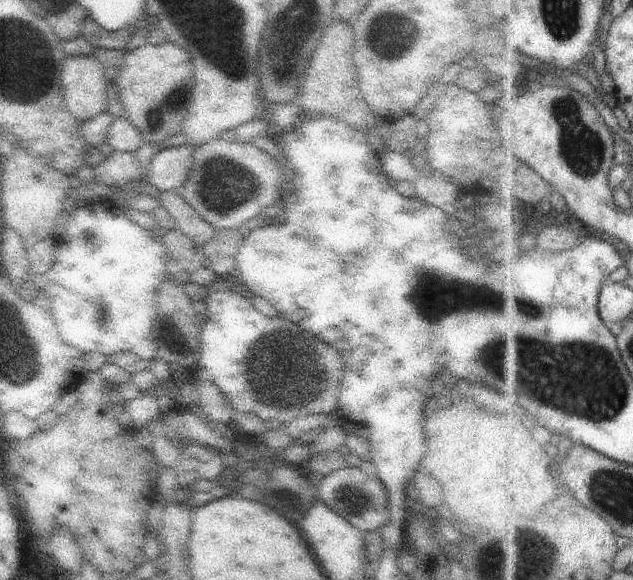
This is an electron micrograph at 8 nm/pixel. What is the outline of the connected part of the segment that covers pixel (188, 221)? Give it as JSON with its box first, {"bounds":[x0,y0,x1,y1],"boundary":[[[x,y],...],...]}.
{"bounds":[161,190,218,245],"boundary":[[[161,190],[162,206],[173,216],[177,227],[199,245],[207,243],[218,230],[206,222],[199,212],[183,197],[181,191]]]}

